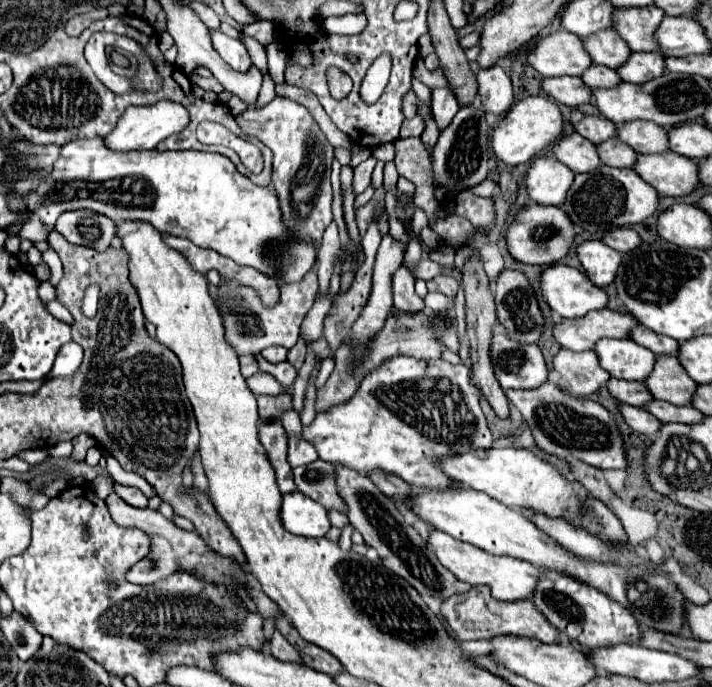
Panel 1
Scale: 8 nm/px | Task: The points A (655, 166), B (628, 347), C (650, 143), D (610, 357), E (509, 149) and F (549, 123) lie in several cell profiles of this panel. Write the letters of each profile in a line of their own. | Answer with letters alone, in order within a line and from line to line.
A
B D
C
E F

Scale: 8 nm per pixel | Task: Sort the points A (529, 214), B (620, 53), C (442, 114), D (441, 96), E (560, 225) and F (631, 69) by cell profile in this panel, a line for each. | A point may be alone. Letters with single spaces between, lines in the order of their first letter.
A E
B
C D
F

